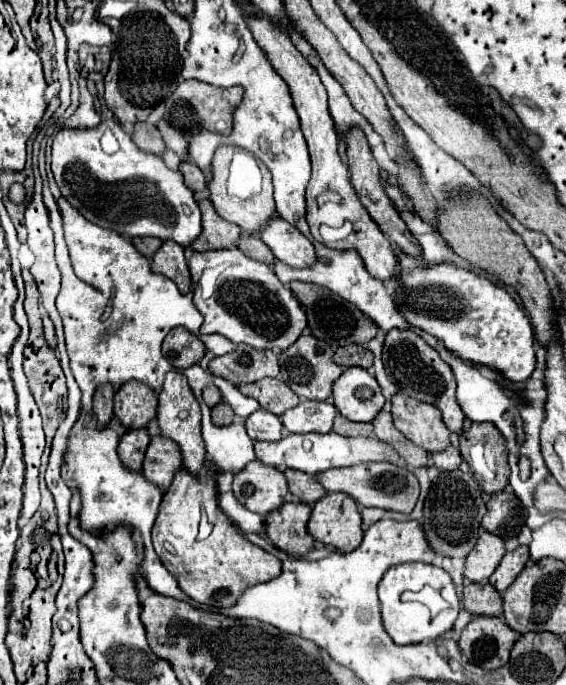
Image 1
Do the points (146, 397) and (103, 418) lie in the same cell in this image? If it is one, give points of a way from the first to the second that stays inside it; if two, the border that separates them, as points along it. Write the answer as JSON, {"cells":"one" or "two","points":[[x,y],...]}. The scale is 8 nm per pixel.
{"cells":"two","points":[[114,420],[113,399],[117,387]]}

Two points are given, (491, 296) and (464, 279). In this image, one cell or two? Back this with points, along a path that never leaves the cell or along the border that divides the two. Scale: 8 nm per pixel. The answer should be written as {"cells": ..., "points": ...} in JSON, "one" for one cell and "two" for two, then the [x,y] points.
{"cells":"one","points":[[476,285]]}

